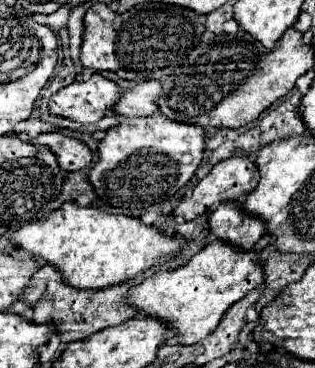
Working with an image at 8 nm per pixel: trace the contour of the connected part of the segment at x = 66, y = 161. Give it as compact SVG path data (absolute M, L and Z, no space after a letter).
M59 132L39 134L37 138L31 140L31 144L33 146L47 146L49 150L53 150L61 170L65 170L65 172L89 168L93 162L93 152L83 142L73 140L69 136L63 136Z

